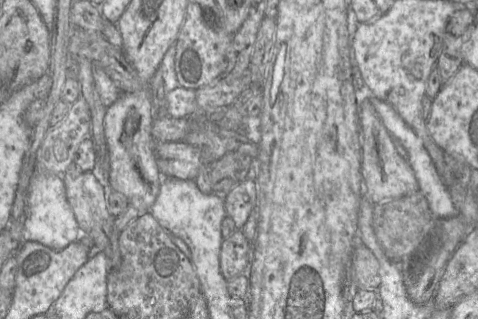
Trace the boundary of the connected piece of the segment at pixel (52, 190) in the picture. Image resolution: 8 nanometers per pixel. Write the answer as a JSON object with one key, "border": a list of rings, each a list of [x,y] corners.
{"border":[[[35,165],[35,172],[32,175],[31,180],[30,180],[27,204],[26,204],[26,208],[25,208],[25,218],[24,218],[24,223],[23,223],[23,238],[24,238],[24,241],[25,242],[37,242],[37,243],[40,243],[40,244],[42,244],[42,245],[44,245],[44,246],[52,249],[52,250],[62,251],[67,246],[69,246],[71,243],[78,241],[80,235],[81,235],[80,228],[79,228],[78,223],[76,221],[75,215],[72,211],[72,208],[71,208],[71,206],[70,206],[70,204],[67,200],[66,189],[65,189],[65,185],[64,185],[64,182],[63,182],[62,175],[36,170],[36,165]]]}

